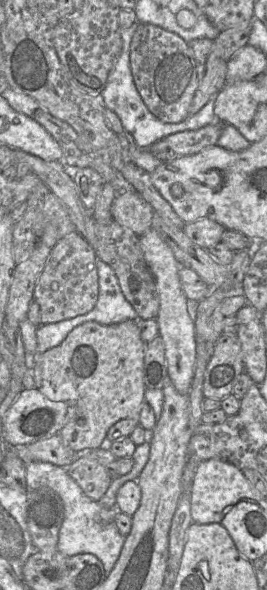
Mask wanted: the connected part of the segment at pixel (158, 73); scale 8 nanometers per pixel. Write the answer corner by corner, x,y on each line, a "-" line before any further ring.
138,24
130,45
130,70
148,110
164,123
188,118
197,89
197,65
189,44
178,35
153,24

